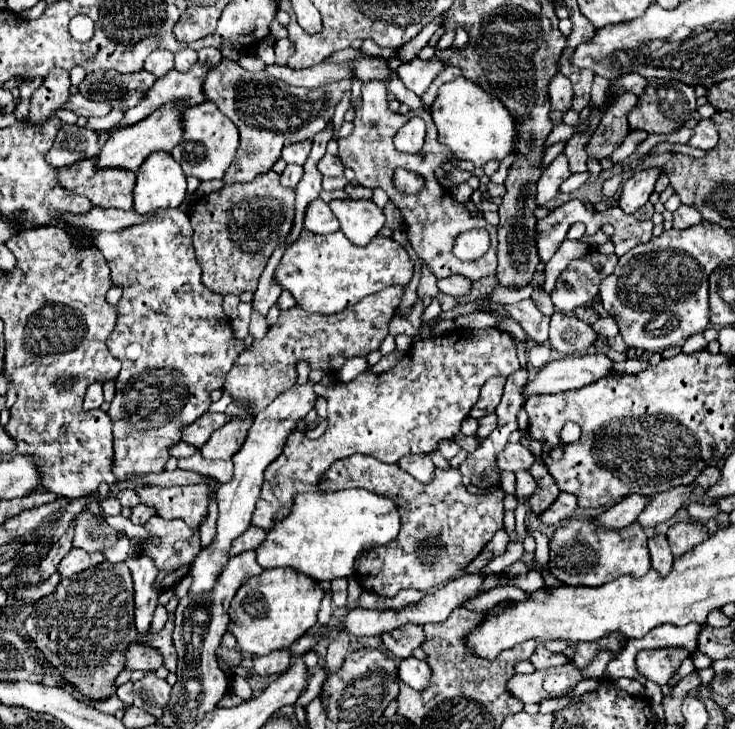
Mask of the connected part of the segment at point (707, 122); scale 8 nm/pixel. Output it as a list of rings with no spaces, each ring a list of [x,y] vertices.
[[[702,119],[702,123],[696,127],[696,135],[690,139],[688,145],[710,151],[716,143],[718,143],[718,131],[714,127],[714,121],[712,119]]]

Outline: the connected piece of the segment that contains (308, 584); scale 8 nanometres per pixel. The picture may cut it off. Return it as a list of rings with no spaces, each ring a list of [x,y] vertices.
[[[266,569],[262,575],[248,579],[230,605],[228,629],[238,639],[244,653],[268,655],[276,649],[288,649],[318,621],[324,591],[318,581],[298,573],[296,569]]]

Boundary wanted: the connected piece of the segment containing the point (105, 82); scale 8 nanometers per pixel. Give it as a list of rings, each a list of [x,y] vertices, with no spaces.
[[[98,69],[96,73],[86,75],[78,85],[78,91],[90,101],[108,103],[112,109],[124,111],[138,105],[138,99],[146,95],[146,89],[150,89],[154,81],[156,77],[144,69],[132,75],[122,75],[114,69]]]

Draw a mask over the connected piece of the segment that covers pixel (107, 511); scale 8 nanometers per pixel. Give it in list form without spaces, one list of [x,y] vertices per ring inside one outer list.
[[[108,497],[106,501],[102,501],[102,503],[100,503],[100,507],[102,507],[104,517],[108,517],[108,515],[118,515],[118,513],[120,513],[120,509],[122,509],[116,497]]]

